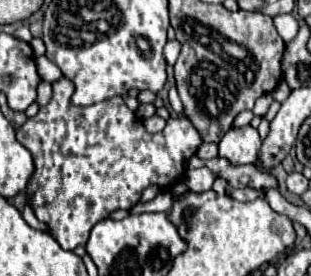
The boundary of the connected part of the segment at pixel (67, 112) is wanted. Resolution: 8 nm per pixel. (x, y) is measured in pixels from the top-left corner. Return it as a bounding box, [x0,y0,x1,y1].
[18,77,202,249]

